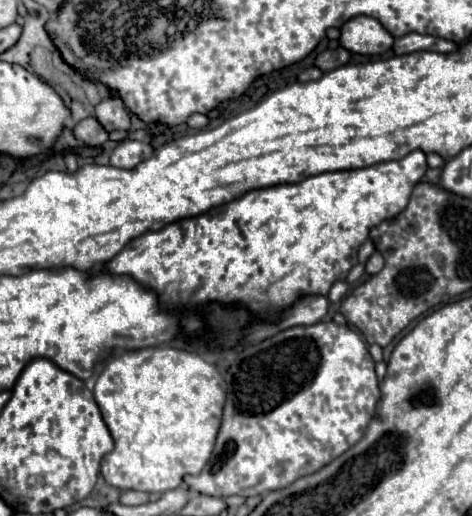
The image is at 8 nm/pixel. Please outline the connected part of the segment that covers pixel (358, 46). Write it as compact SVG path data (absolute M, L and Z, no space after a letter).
M354 17L342 25L340 45L360 55L382 55L392 49L394 37L374 17Z

